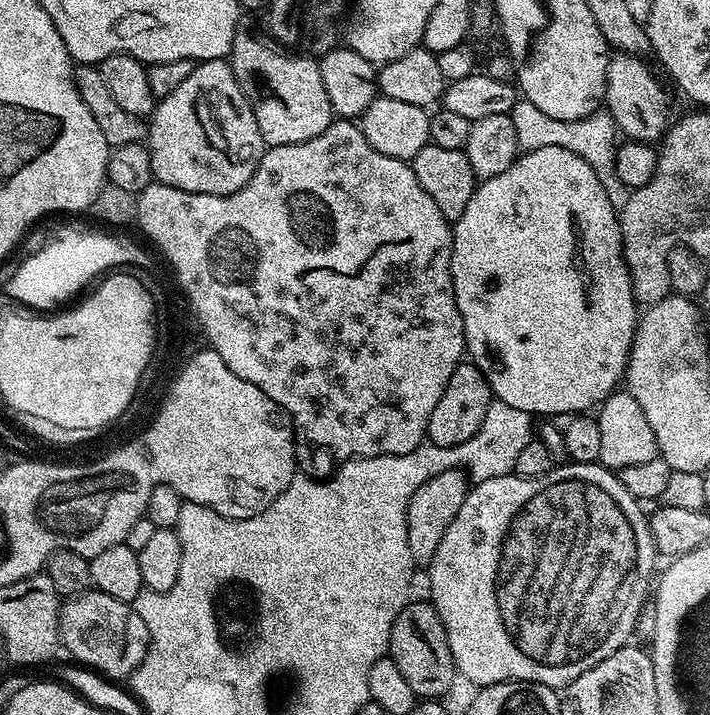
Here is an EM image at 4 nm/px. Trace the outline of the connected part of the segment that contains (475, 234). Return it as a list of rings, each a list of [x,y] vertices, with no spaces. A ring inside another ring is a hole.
[[[514,161],[506,170],[502,170],[502,174],[494,174],[494,178],[479,181],[470,202],[466,202],[466,210],[462,210],[462,218],[452,224],[452,285],[454,298],[458,302],[458,314],[462,314],[467,355],[492,387],[493,397],[506,402],[506,406],[514,406],[533,418],[584,414],[603,404],[625,379],[628,356],[635,340],[638,305],[630,282],[630,270],[624,261],[618,211],[611,205],[602,182],[598,180],[589,162],[519,164]]]

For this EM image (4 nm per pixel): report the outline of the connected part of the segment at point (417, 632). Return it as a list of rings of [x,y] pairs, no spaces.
[[[427,599],[416,600],[404,605],[394,618],[390,630],[387,655],[402,670],[410,690],[417,698],[444,698],[458,681],[454,654],[450,654],[450,642],[446,638],[446,626],[438,610]]]

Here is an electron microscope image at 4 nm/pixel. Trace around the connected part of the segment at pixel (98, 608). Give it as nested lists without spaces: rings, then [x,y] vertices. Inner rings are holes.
[[[95,590],[67,597],[60,606],[60,643],[77,665],[93,669],[113,681],[131,677],[148,653],[146,622],[138,618],[132,604],[118,602],[110,594]]]

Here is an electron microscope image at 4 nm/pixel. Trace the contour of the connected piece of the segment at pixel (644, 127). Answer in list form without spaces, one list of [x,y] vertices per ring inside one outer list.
[[[613,51],[606,66],[606,90],[603,107],[614,118],[617,129],[628,140],[659,142],[668,131],[668,96],[660,80],[648,69],[647,59],[629,52]]]

